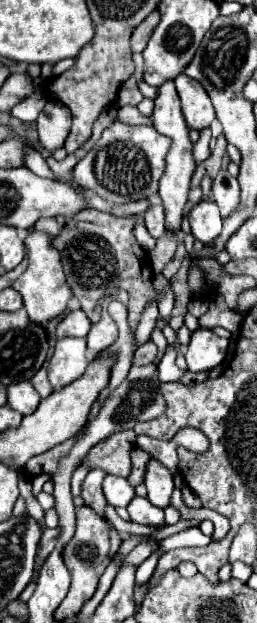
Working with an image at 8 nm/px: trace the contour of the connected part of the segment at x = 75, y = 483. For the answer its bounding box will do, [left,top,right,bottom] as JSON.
[71,467,89,497]

